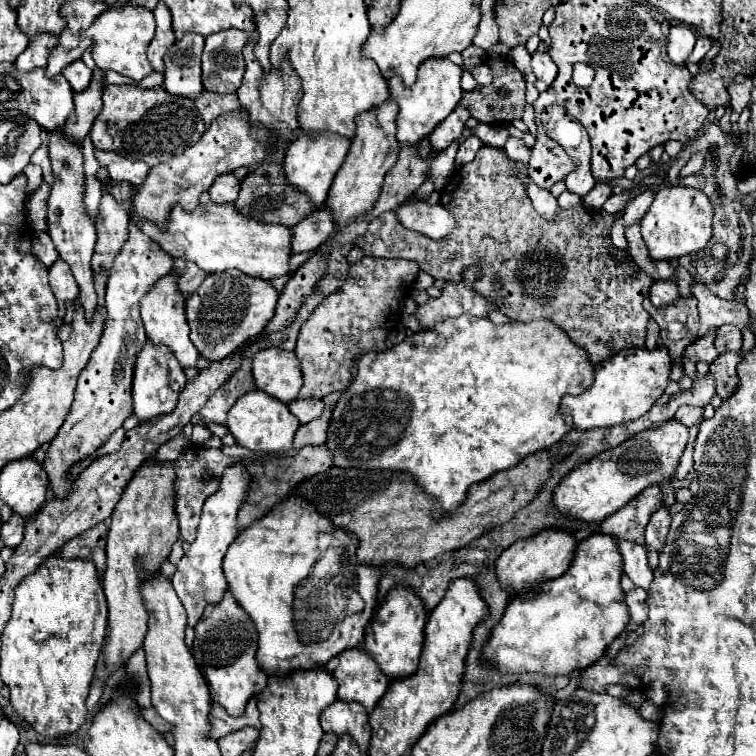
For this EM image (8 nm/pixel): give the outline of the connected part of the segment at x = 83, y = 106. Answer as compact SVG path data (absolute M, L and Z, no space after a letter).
M96 67L94 69L94 77L88 89L74 93L74 115L70 115L70 119L64 125L64 133L74 141L74 143L82 143L84 137L88 135L98 111L102 109L102 81L100 81L102 71Z

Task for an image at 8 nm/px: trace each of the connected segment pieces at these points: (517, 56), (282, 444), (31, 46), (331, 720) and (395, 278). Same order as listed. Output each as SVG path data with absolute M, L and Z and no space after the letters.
M520 45L518 49L510 49L510 59L512 59L514 65L524 73L528 85L534 85L536 77L534 77L532 69L530 69L530 53L528 53L528 49L526 49L524 45Z
M254 389L228 411L228 431L234 435L236 443L254 451L254 453L288 453L294 449L294 435L300 427L300 421L290 413L288 405L282 401Z
M38 35L38 39L32 39L26 47L26 51L16 59L16 67L22 73L34 71L38 67L46 67L48 57L52 53L52 49L58 45L58 37L54 35Z
M336 701L326 711L322 711L320 721L324 733L334 733L336 737L350 735L362 753L368 751L370 725L368 725L368 713L360 703Z
M362 257L350 265L342 287L324 297L312 311L310 319L300 327L296 341L296 359L300 361L304 385L298 399L322 399L328 393L344 391L350 381L354 357L366 351L386 351L386 337L396 325L396 311L400 311L400 297L406 291L404 283L414 283L420 267L408 259Z

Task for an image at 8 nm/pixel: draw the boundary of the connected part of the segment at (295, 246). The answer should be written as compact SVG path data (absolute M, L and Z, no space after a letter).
M314 211L304 217L300 223L292 227L292 247L290 253L312 253L316 251L326 237L334 231L334 223L330 223L330 211Z

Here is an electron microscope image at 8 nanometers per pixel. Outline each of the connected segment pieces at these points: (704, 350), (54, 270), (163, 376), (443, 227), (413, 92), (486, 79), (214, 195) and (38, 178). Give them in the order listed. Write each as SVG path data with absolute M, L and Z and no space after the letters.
M708 331L704 337L690 343L686 347L686 351L684 351L684 357L688 357L694 363L698 363L698 361L712 363L716 359L716 355L718 355L718 351L714 349L714 335L716 335L716 331Z
M58 259L52 267L50 267L50 283L54 287L56 293L56 301L60 305L72 303L78 297L78 285L72 277L70 267L66 267L66 263L62 263L62 259Z
M146 343L136 359L136 369L134 369L134 389L132 389L134 417L138 417L138 421L144 423L152 417L172 413L178 403L178 395L184 387L186 387L186 375L182 367L178 367L178 361L170 355L170 351L162 351L162 347Z
M416 201L416 203L398 207L396 213L400 223L404 223L404 227L418 231L434 241L446 239L456 227L454 217L442 205L432 207L432 205L426 205L424 201Z
M430 59L422 63L418 69L418 79L412 87L402 85L402 79L394 77L388 81L388 95L398 105L398 117L396 117L396 139L400 143L416 145L420 139L430 135L458 105L462 99L462 87L460 87L462 67L454 65L448 59Z
M486 63L470 69L470 73L474 75L474 79L476 79L480 85L492 85L492 81L494 81L494 73L492 73L492 69L490 69Z
M224 173L220 175L212 187L208 189L210 193L210 201L214 203L232 203L234 201L234 195L238 193L238 179L232 175L232 173Z
M28 165L26 171L24 171L26 179L28 179L28 185L26 185L26 195L32 195L40 185L42 185L42 167L38 165Z

